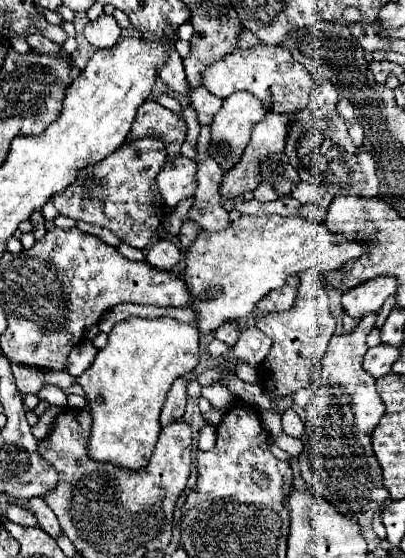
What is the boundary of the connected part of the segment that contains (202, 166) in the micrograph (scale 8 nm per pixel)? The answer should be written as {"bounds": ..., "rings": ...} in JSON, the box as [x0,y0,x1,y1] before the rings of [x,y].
{"bounds":[187,125,229,231],"rings":[[[211,125],[201,127],[197,139],[197,191],[195,205],[189,209],[187,219],[197,223],[201,229],[219,231],[229,225],[229,215],[223,211],[219,183],[223,179],[223,171],[219,171],[219,163],[207,155],[207,147],[211,145]]]}

